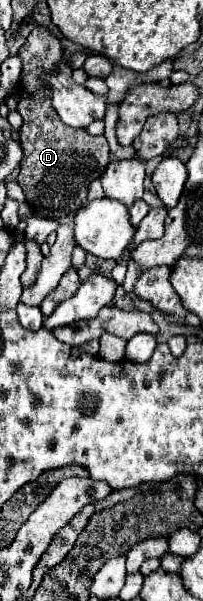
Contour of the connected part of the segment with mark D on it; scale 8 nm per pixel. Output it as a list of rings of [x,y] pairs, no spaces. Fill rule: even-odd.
[[[36,26],[18,56],[22,60],[22,78],[16,86],[16,94],[20,96],[16,110],[24,120],[20,128],[20,146],[24,156],[20,162],[18,184],[36,216],[60,220],[62,216],[76,214],[86,202],[90,182],[100,178],[108,166],[110,146],[106,136],[90,136],[86,130],[68,128],[60,122],[60,116],[52,106],[52,88],[46,78],[62,64],[64,48],[50,30]]]

